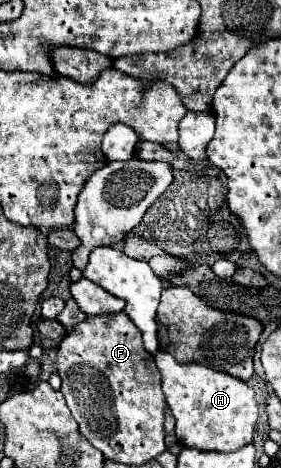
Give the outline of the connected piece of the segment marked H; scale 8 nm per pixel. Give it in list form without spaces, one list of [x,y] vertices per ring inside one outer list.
[[[162,350],[154,356],[154,360],[162,374],[162,390],[176,418],[176,438],[182,442],[182,446],[196,450],[234,452],[254,442],[258,404],[254,390],[244,380],[202,364],[180,364],[172,358],[172,354]]]

